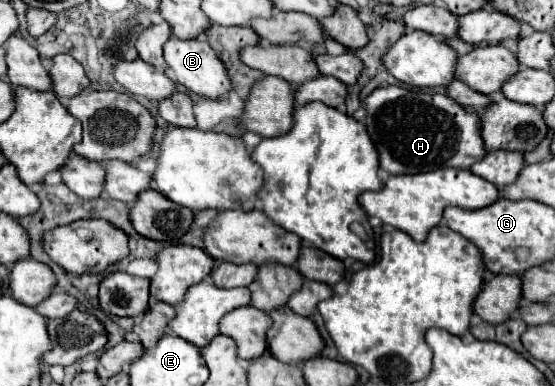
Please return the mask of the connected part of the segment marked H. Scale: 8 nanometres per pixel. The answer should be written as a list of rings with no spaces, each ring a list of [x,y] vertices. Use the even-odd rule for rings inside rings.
[[[384,86],[364,100],[364,108],[364,126],[378,150],[380,168],[390,174],[418,174],[444,166],[468,170],[486,154],[482,136],[478,134],[478,114],[458,106],[444,94]]]

